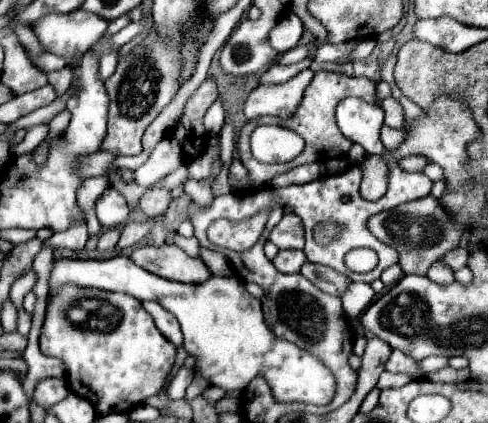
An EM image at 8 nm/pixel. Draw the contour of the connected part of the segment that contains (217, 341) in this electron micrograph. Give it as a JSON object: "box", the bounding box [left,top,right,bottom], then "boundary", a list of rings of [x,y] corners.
{"box":[49,256,335,406],"boundary":[[[115,256],[111,260],[55,260],[49,286],[51,292],[57,290],[61,284],[73,282],[83,288],[101,288],[109,292],[123,292],[129,294],[137,300],[153,300],[159,302],[165,310],[175,314],[175,318],[181,324],[183,338],[185,338],[185,350],[195,358],[195,370],[199,376],[203,376],[211,386],[223,388],[225,392],[241,392],[245,390],[245,384],[249,384],[253,378],[263,376],[265,382],[271,388],[271,394],[275,402],[279,404],[291,404],[291,402],[303,402],[303,404],[315,404],[315,406],[325,406],[333,398],[335,382],[329,370],[321,364],[319,358],[313,358],[307,350],[297,348],[295,344],[275,338],[275,334],[269,330],[263,318],[261,302],[253,298],[247,290],[241,278],[237,276],[211,276],[209,280],[201,284],[183,284],[183,282],[173,282],[173,280],[163,280],[155,274],[149,274],[147,270],[135,266],[127,256]]]}

